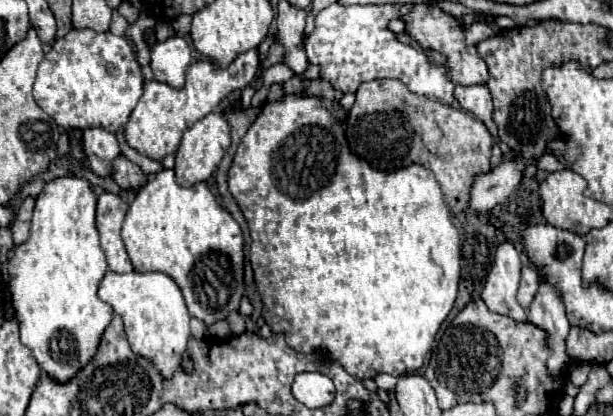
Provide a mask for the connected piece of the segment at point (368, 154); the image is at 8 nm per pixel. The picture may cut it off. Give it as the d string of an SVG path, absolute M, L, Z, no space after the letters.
M399 80L363 82L355 96L357 96L355 104L349 110L349 118L345 120L345 138L347 138L349 150L357 158L367 162L371 168L379 168L379 170L399 170L411 164L421 164L431 168L431 172L435 174L435 178L439 180L443 188L449 210L455 216L465 212L469 206L469 194L471 194L475 176L489 172L489 156L491 156L493 138L487 126L467 112L461 112L457 108L451 108L441 102L409 92L409 88Z

